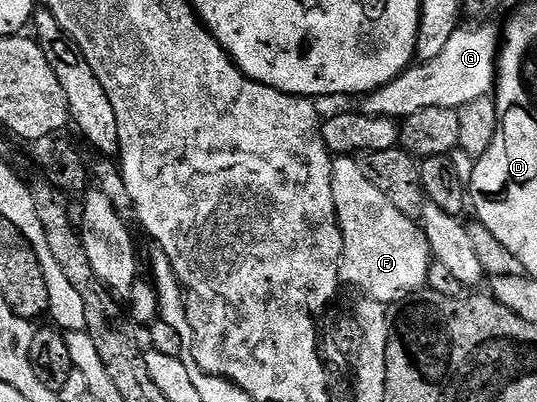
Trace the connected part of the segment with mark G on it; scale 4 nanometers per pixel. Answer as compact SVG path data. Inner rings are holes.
M476 22L473 28L461 26L454 34L450 34L450 42L446 42L442 54L438 58L413 63L405 68L404 73L398 78L394 78L389 84L376 88L373 92L367 93L363 97L362 107L365 116L385 116L387 120L403 121L405 116L418 114L418 110L427 108L455 108L459 110L466 106L466 102L474 102L474 98L482 98L493 91L496 82L496 65L498 63L498 53L502 43L502 32L499 27L495 28L488 22Z

